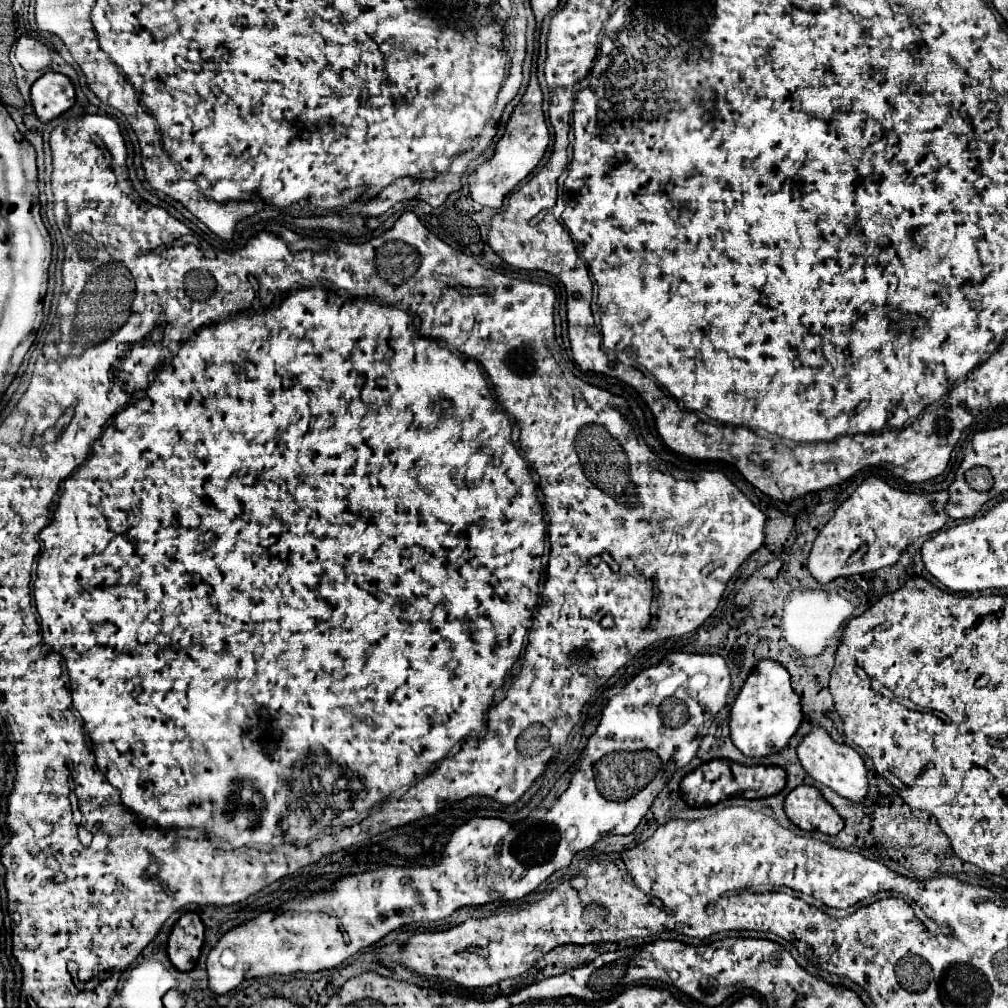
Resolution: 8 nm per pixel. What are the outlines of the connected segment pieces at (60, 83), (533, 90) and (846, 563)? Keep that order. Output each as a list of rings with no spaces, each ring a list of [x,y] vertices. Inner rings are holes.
[[[47,71],[31,85],[31,101],[41,121],[51,121],[75,103],[75,91],[69,77]]]
[[[531,75],[529,87],[527,87],[521,103],[515,107],[515,111],[507,123],[505,135],[495,145],[493,157],[489,161],[477,165],[477,169],[469,175],[469,189],[471,189],[473,201],[477,201],[489,209],[499,209],[503,205],[505,195],[521,179],[525,179],[535,169],[535,165],[541,161],[541,157],[545,155],[545,149],[549,145],[549,131],[545,125],[541,103],[543,103],[543,95],[541,95],[541,89],[537,83],[537,75]]]
[[[869,477],[843,505],[839,505],[831,521],[819,531],[809,555],[809,571],[819,583],[825,585],[837,577],[849,577],[881,567],[891,567],[917,537],[941,531],[949,523],[949,517],[975,517],[975,513],[985,503],[987,501],[983,501],[981,491],[975,491],[969,485],[959,485],[959,481],[951,483],[949,493],[935,491],[921,495],[893,489],[883,479]],[[945,503],[949,515],[945,513]]]

